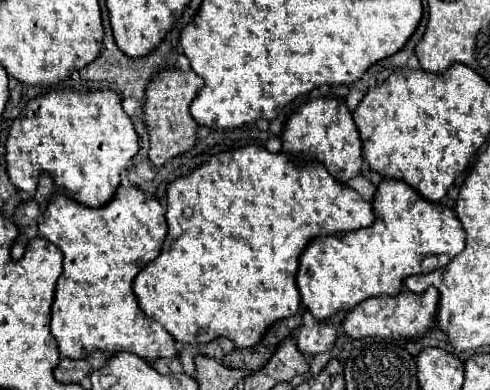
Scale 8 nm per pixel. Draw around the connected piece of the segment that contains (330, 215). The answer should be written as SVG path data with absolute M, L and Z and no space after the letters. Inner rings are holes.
M256 144L240 146L234 150L226 150L226 152L210 156L204 164L194 168L190 174L180 176L178 180L168 184L166 196L168 196L168 208L166 208L168 236L166 236L166 242L164 242L158 258L148 262L146 268L142 268L140 274L136 276L134 294L138 298L140 308L144 310L144 314L148 318L162 324L174 336L176 342L188 342L188 344L204 344L218 336L226 336L238 348L254 346L262 338L262 332L274 320L280 320L280 318L286 318L286 316L292 316L298 312L300 294L296 288L296 270L298 270L298 258L300 258L304 246L308 244L308 240L312 240L314 236L320 236L320 234L336 234L336 232L350 232L350 230L366 228L374 222L372 204L368 200L364 200L356 190L350 190L346 184L334 180L334 176L330 176L328 170L318 160L294 158L294 154L288 154L288 152L268 152L264 146L256 146Z

